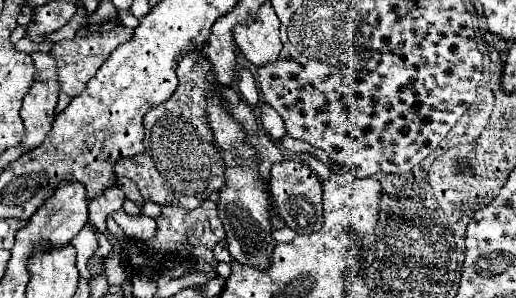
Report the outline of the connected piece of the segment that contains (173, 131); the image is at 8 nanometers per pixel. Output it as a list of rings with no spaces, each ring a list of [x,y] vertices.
[[[201,51],[185,53],[179,63],[179,85],[173,97],[149,109],[143,117],[143,153],[117,161],[115,175],[133,179],[143,199],[149,199],[157,205],[179,205],[185,209],[195,209],[213,191],[225,189],[225,159],[215,145],[213,129],[207,121],[207,97],[215,93],[207,79],[211,69],[211,61]]]

